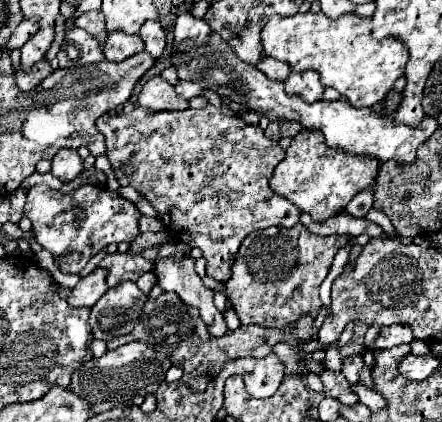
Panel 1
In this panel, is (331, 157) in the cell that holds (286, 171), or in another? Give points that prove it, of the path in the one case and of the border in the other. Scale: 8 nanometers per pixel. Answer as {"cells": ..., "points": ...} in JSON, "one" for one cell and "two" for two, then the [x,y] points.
{"cells":"one","points":[[309,163]]}

